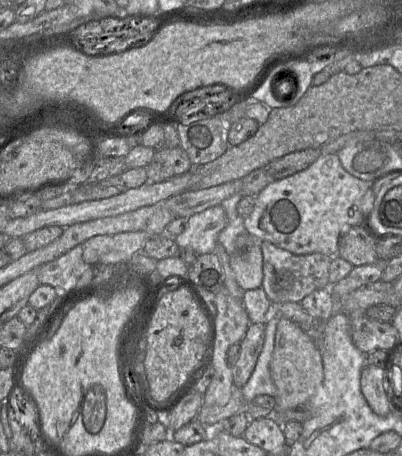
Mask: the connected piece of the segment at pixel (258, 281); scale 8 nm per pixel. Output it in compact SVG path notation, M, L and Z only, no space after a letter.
M260 242L254 243L245 253L233 253L231 267L243 290L261 288L263 282L263 254Z

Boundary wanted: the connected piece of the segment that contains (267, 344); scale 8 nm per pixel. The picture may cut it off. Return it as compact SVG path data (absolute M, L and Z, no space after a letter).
M272 312L265 323L265 339L262 351L249 380L242 387L242 394L246 402L250 402L258 395L276 396L276 387L270 374L270 361L274 350L275 332L279 318L279 315Z

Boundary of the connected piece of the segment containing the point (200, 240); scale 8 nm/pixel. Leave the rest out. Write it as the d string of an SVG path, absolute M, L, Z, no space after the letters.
M222 205L213 206L189 217L187 227L174 240L179 247L191 248L197 255L214 253L219 234L226 225Z

